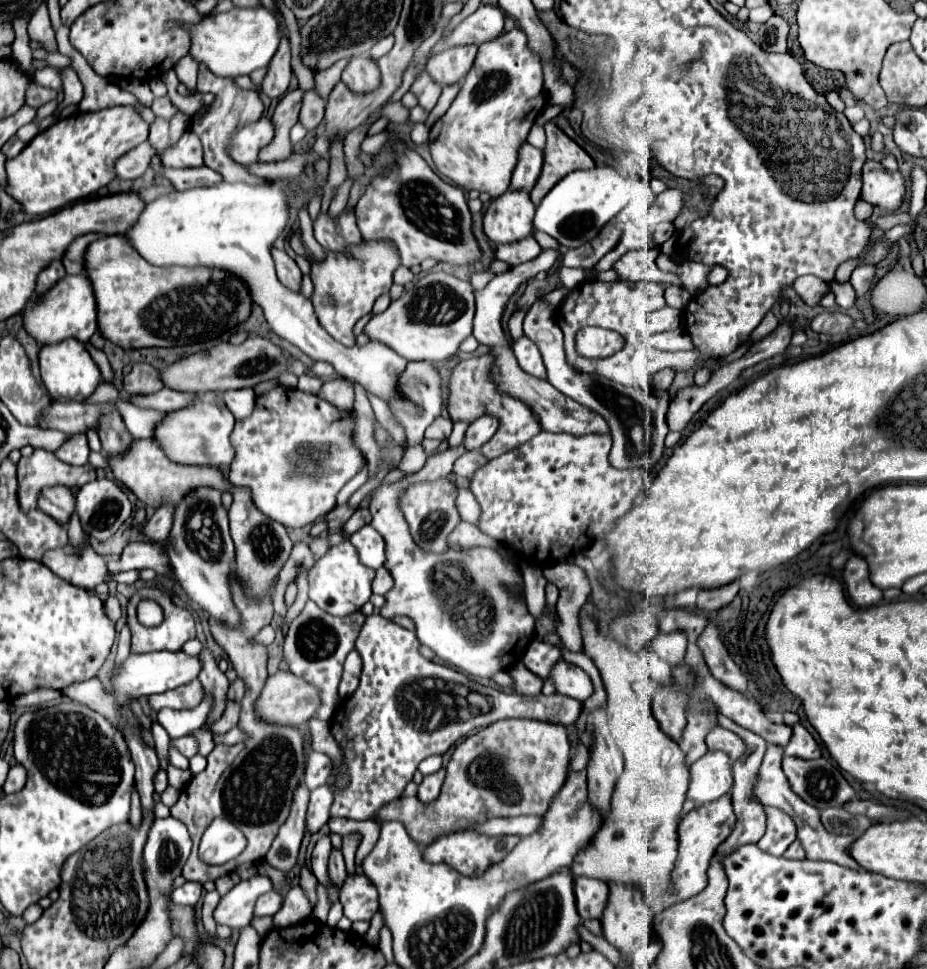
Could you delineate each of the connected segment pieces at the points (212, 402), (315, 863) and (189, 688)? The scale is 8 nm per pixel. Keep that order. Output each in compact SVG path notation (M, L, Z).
M215 392L201 394L193 406L187 406L177 412L169 412L165 420L155 428L155 438L161 442L165 454L177 464L193 464L193 466L229 466L235 458L235 448L229 440L233 432L235 418L225 406L223 398Z
M325 832L323 838L319 838L319 842L315 844L313 856L311 856L311 868L313 868L313 874L317 876L319 882L327 880L327 860L329 860L331 850L333 850L331 838L329 838L329 832Z
M195 678L187 686L179 686L175 690L171 690L171 692L165 692L165 694L149 696L149 706L155 712L159 712L163 708L185 710L185 708L195 708L201 700L203 700L203 686L201 686L199 678Z

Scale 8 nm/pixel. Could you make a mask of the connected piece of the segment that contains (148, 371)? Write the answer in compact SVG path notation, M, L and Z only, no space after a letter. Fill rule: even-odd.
M135 364L133 370L123 378L123 390L129 396L155 394L157 390L163 390L163 386L165 384L161 382L161 376L149 364Z

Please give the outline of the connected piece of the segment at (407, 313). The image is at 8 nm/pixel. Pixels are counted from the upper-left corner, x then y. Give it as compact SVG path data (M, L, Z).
M429 272L419 276L415 286L401 294L383 314L375 314L371 322L365 326L365 334L371 340L379 340L393 348L399 356L407 360L429 360L429 362L441 362L459 352L459 346L465 338L473 332L473 318L475 318L475 300L471 296L471 284L465 280L455 278L453 274L445 272Z

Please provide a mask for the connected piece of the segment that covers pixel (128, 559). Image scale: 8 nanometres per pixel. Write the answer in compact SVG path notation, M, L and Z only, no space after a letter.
M131 542L125 546L117 562L107 562L107 570L111 574L141 570L141 568L151 568L157 574L171 574L165 546L159 546L153 542Z

